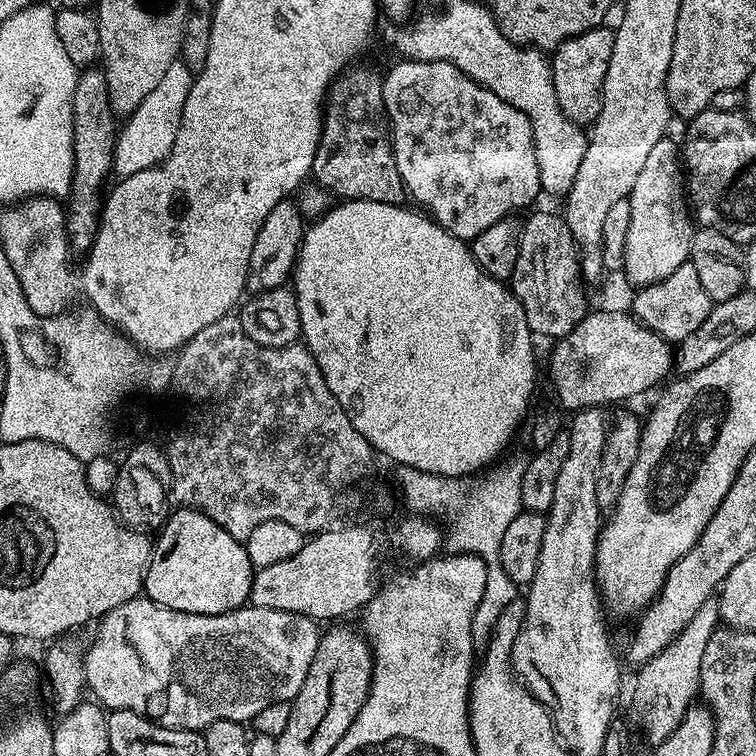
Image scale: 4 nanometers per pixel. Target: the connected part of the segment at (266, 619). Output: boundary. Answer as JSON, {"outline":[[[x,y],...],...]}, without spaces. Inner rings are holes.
{"outline":[[[137,598],[130,602],[122,602],[122,606],[110,610],[99,620],[97,628],[100,629],[97,630],[96,637],[92,640],[92,645],[86,648],[83,653],[84,682],[87,691],[91,695],[93,692],[97,696],[93,697],[105,709],[130,710],[140,716],[145,716],[153,724],[162,725],[163,728],[186,728],[189,730],[203,730],[210,726],[210,722],[218,722],[219,720],[252,722],[255,721],[259,712],[266,710],[266,706],[274,706],[278,702],[293,701],[299,690],[302,689],[306,674],[310,671],[310,662],[313,661],[315,651],[318,650],[322,633],[317,621],[310,619],[308,616],[299,616],[297,612],[245,606],[236,608],[232,612],[227,612],[223,618],[209,618],[202,614],[186,614],[178,610],[170,610],[166,606],[147,598]]]}

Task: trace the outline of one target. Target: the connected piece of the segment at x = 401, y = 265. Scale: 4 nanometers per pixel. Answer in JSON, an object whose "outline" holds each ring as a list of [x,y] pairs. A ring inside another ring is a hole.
{"outline":[[[346,200],[337,205],[337,208],[336,205],[329,207],[323,216],[313,219],[305,227],[300,250],[296,253],[296,267],[290,277],[290,287],[296,293],[298,302],[302,343],[314,362],[318,362],[318,370],[322,370],[329,397],[336,400],[342,410],[346,410],[346,418],[350,418],[354,430],[366,438],[368,445],[379,455],[381,452],[389,456],[393,465],[405,464],[430,474],[465,478],[487,469],[493,463],[491,460],[515,434],[520,419],[528,412],[528,403],[536,388],[536,356],[532,353],[534,335],[527,326],[526,314],[518,298],[505,281],[490,278],[490,274],[480,269],[472,256],[471,247],[465,241],[447,232],[423,211],[369,200]]]}

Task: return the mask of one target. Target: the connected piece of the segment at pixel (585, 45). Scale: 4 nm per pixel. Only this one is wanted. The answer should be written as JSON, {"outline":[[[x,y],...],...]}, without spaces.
{"outline":[[[601,26],[562,42],[551,53],[554,94],[558,94],[558,106],[562,106],[562,114],[566,114],[566,118],[570,118],[574,123],[590,126],[598,118],[602,106],[606,66],[610,66],[610,54],[613,50],[613,29]]]}

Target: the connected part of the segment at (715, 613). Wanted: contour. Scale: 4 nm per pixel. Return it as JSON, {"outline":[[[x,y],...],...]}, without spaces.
{"outline":[[[708,597],[699,607],[687,626],[654,658],[639,667],[636,685],[632,688],[632,708],[644,716],[648,727],[649,745],[662,743],[674,732],[674,726],[682,720],[688,708],[697,699],[700,690],[700,676],[703,651],[715,632],[720,620],[720,602],[717,597]]]}

